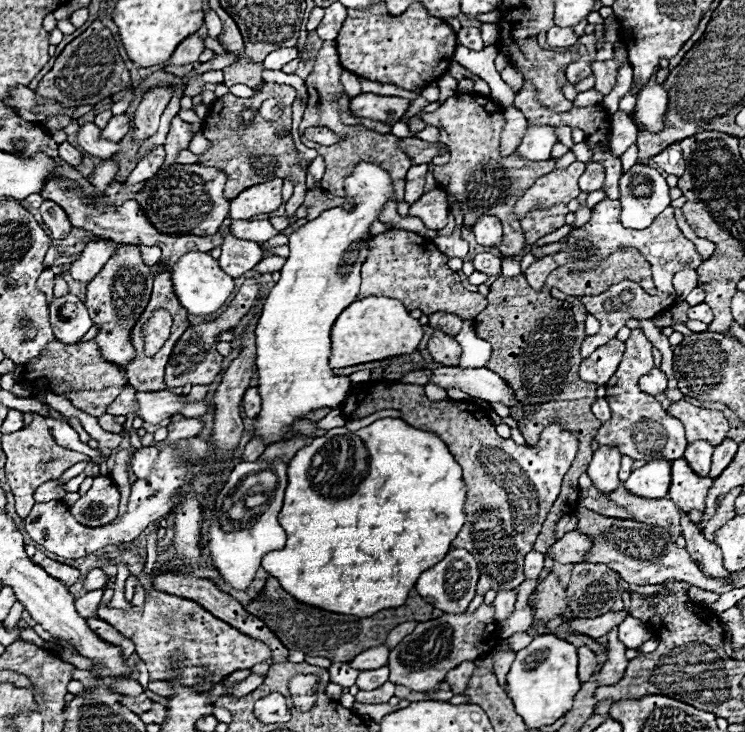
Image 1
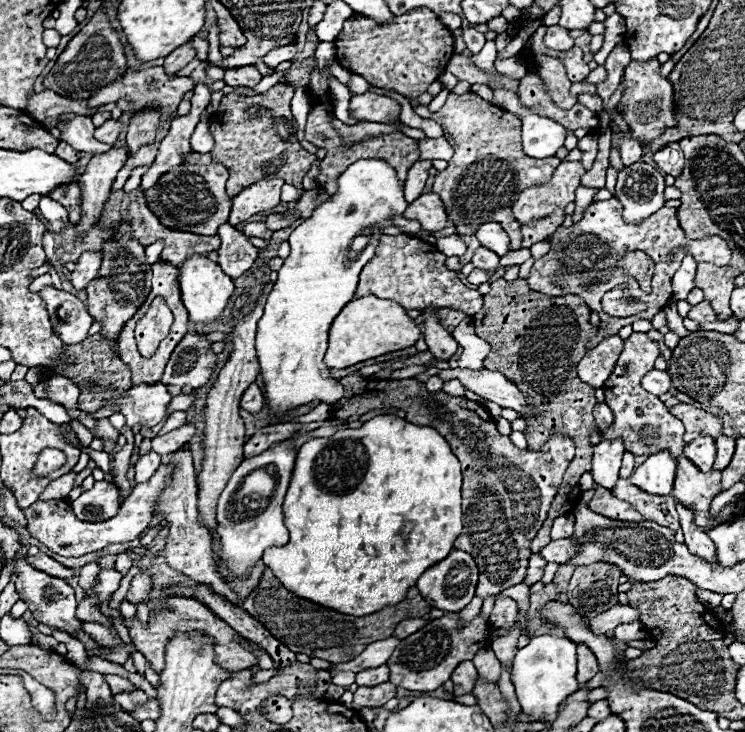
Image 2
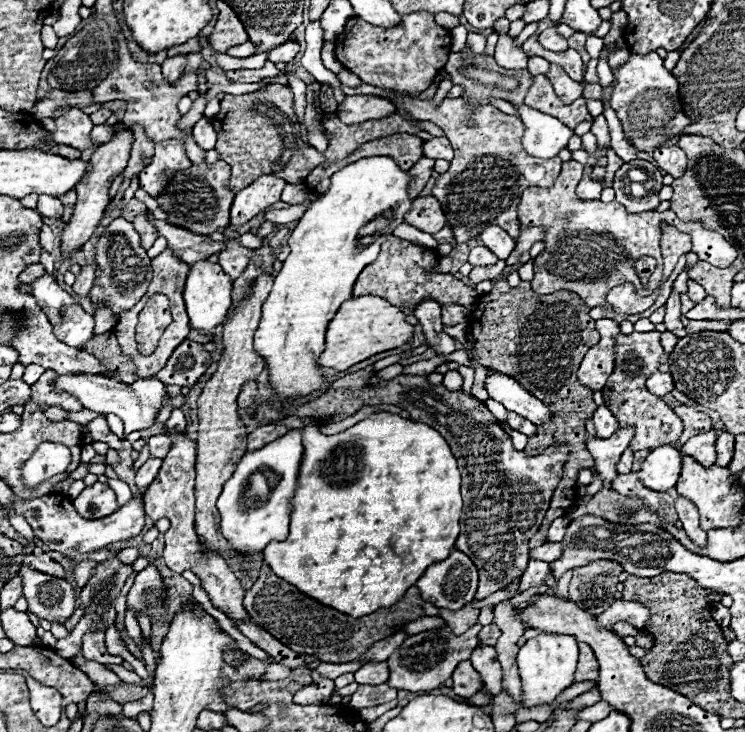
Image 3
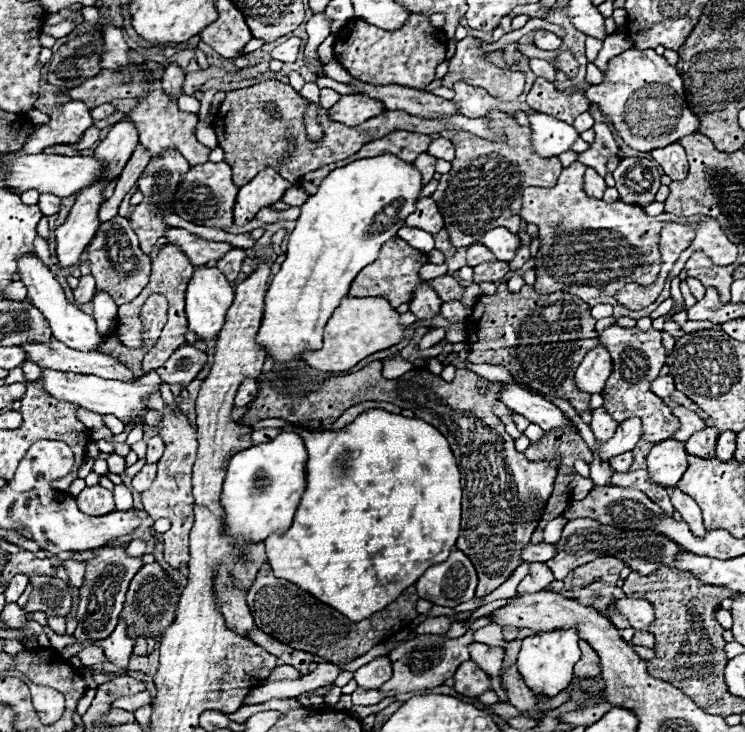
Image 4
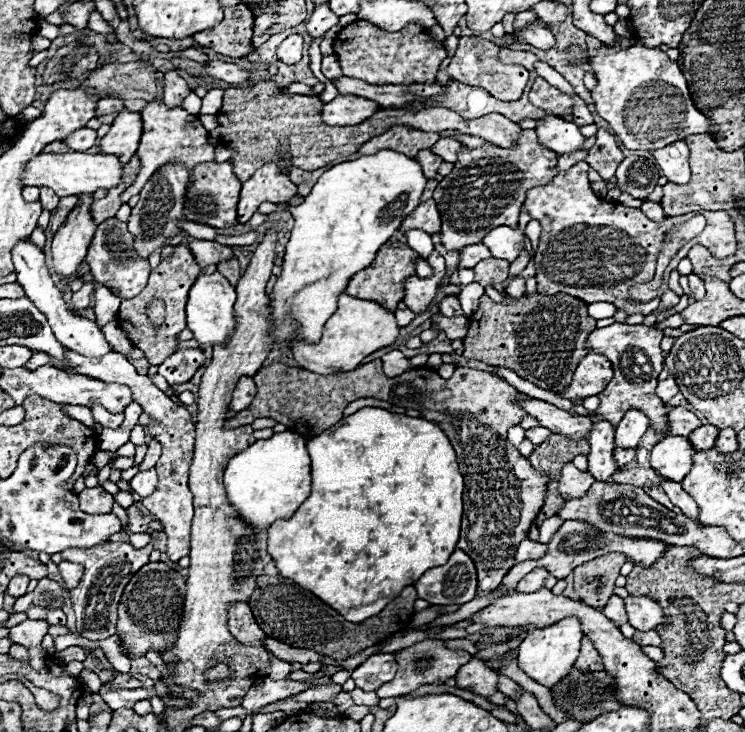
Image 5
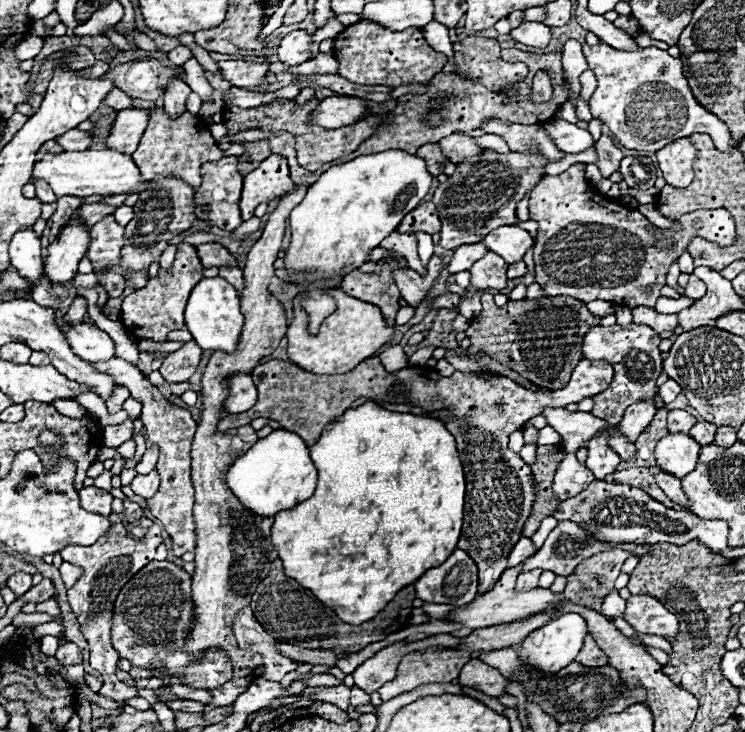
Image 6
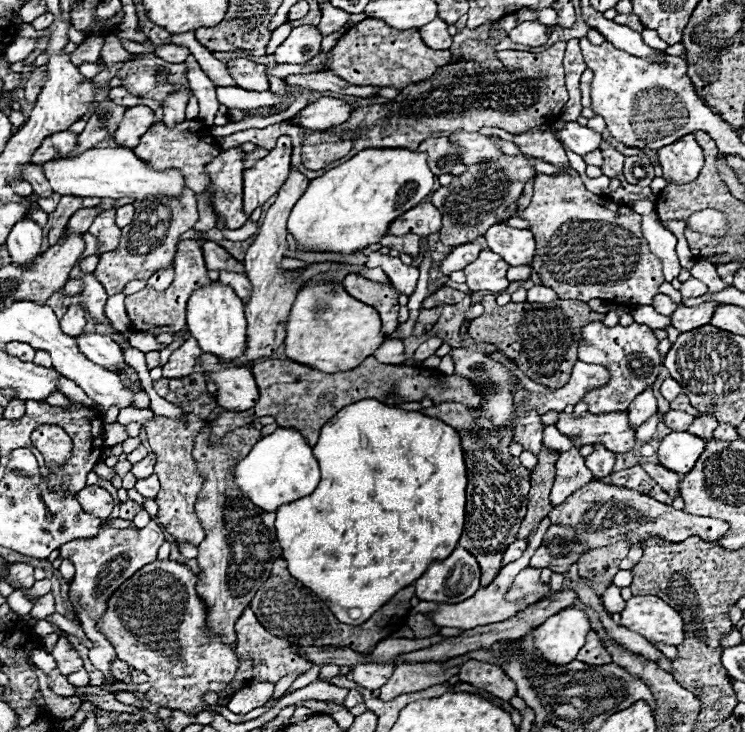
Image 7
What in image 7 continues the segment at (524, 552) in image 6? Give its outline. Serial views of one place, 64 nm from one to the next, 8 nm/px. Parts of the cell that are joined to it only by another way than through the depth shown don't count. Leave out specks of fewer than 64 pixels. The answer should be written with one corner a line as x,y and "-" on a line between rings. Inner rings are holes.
516,540
516,542
512,542
510,546
508,546
508,550
504,552
504,564
510,564
510,562
516,562
522,554
524,554
524,550
528,548
528,540

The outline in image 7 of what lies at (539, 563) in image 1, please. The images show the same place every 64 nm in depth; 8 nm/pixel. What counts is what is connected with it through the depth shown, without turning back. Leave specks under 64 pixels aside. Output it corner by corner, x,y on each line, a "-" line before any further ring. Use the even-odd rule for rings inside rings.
524,568
516,576
516,580
514,580
512,588
508,590
506,598
508,600
518,600
518,598
522,598
530,592
540,592
540,594
550,592
550,588
546,584
540,584
540,568

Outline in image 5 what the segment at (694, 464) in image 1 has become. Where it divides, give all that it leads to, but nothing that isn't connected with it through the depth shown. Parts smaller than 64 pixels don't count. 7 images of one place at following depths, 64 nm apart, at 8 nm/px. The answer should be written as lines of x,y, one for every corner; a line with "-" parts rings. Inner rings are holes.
706,424
706,426
700,426
698,430
694,430
688,436
688,440
692,440
692,448
696,448
696,452
700,452
700,450
712,448
716,442
716,436
718,436
718,428
712,424

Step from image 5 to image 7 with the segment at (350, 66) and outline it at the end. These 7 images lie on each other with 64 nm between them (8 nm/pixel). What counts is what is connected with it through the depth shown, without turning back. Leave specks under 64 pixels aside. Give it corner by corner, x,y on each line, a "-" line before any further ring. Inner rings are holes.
366,18
360,24
352,26
328,52
330,66
334,74
344,78
350,84
356,86
394,86
394,88
406,88
408,84
416,84
422,80
428,80
438,68
450,62
452,54
450,50
432,50
428,48
420,32
416,28
412,30
394,30
386,26
382,20

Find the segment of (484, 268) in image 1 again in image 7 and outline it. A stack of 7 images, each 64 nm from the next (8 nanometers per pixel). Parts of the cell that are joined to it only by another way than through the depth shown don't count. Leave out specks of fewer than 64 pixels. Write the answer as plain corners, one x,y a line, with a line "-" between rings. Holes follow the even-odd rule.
470,242
470,244
460,244
456,246
444,260
436,262
435,265
446,276
458,270
464,270
472,260
476,260
476,256
480,254
482,242

